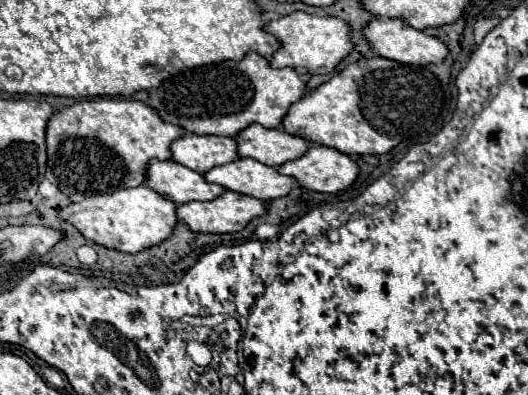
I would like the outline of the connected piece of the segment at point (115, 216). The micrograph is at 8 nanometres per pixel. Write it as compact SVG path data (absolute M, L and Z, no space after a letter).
M143 184L137 188L115 190L111 194L95 194L83 198L81 202L71 202L59 210L59 218L73 224L83 234L83 238L99 246L119 252L141 252L171 236L177 224L175 208L175 202L161 198L155 190Z

